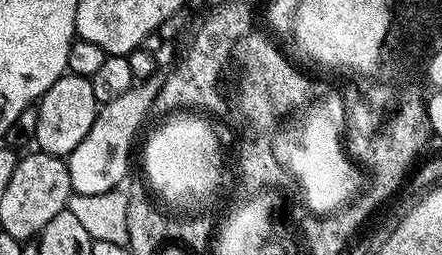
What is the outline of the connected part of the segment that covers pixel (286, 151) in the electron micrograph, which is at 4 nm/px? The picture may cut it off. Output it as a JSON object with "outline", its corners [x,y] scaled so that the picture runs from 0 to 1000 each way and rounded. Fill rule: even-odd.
{"outline":[[[756,357],[742,380],[715,376],[695,416],[679,459],[663,463],[640,510],[633,502],[620,525],[618,612],[633,667],[652,663],[661,702],[676,722],[701,831],[747,839],[783,808],[814,737],[803,698],[805,651],[778,584],[776,396]]]}

